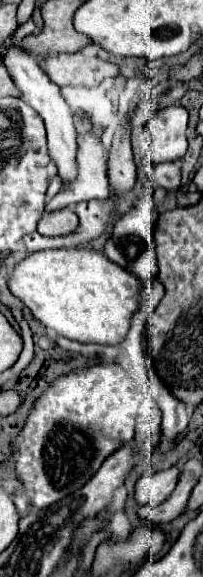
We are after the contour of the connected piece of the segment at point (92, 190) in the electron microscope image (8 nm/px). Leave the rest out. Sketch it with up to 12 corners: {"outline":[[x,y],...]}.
{"outline":[[104,126],[80,134],[78,178],[46,210],[112,196]]}

